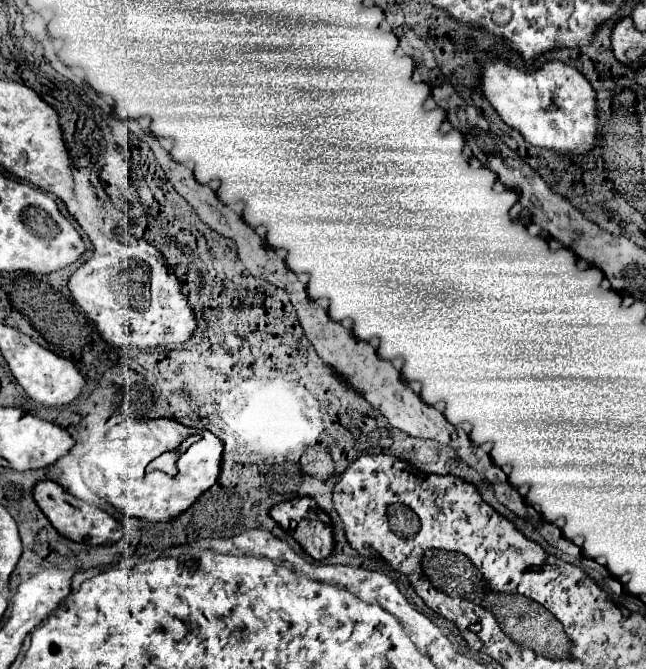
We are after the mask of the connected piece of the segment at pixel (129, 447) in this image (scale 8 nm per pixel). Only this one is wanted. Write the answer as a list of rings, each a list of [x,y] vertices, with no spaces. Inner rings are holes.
[[[126,419],[110,429],[106,439],[82,457],[82,477],[98,497],[102,497],[128,517],[138,517],[144,521],[170,521],[192,507],[194,501],[216,483],[222,469],[222,449],[222,441],[210,431],[184,427],[182,423],[172,419]],[[194,433],[200,433],[202,441],[190,445],[184,453],[178,455],[176,477],[168,477],[160,471],[146,475],[144,469],[152,459],[162,455],[166,447],[170,449],[176,439],[186,439]]]

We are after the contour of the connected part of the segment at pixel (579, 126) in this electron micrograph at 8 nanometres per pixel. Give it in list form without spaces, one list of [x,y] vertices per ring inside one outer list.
[[[484,59],[482,93],[498,111],[502,121],[516,129],[534,147],[564,155],[582,155],[596,145],[596,91],[574,67],[552,61],[542,69],[516,69],[502,59]]]

